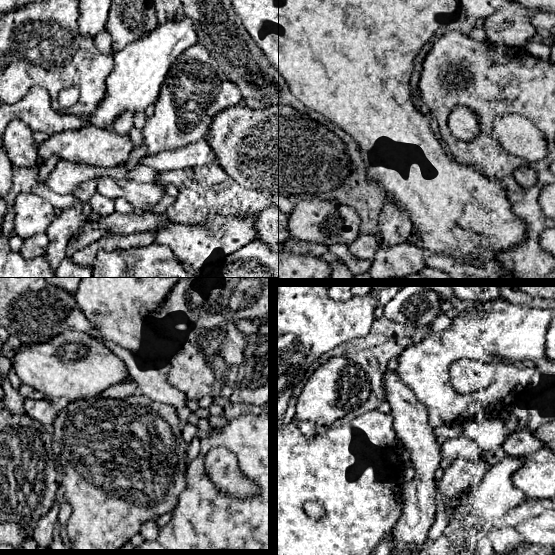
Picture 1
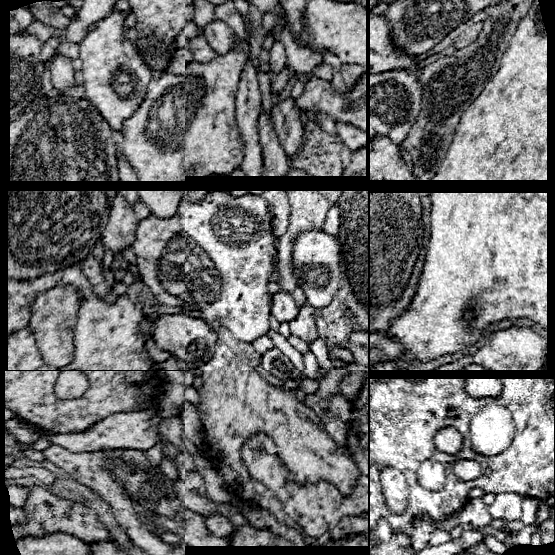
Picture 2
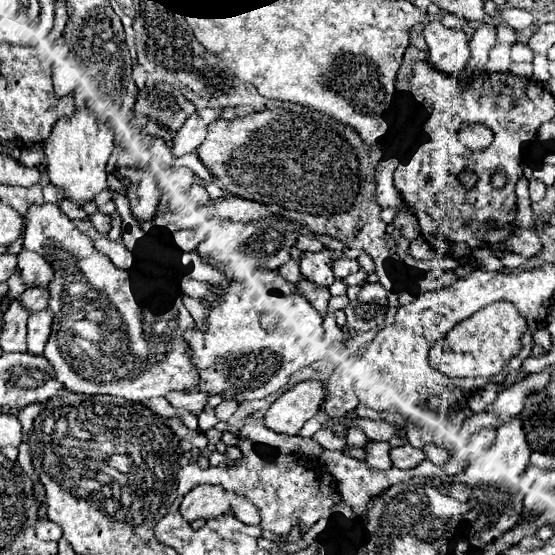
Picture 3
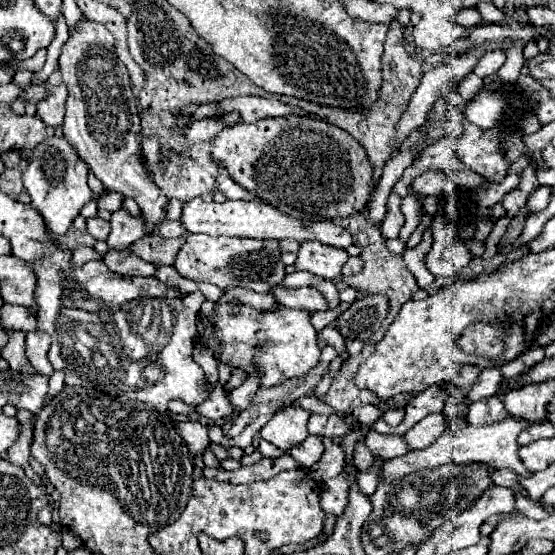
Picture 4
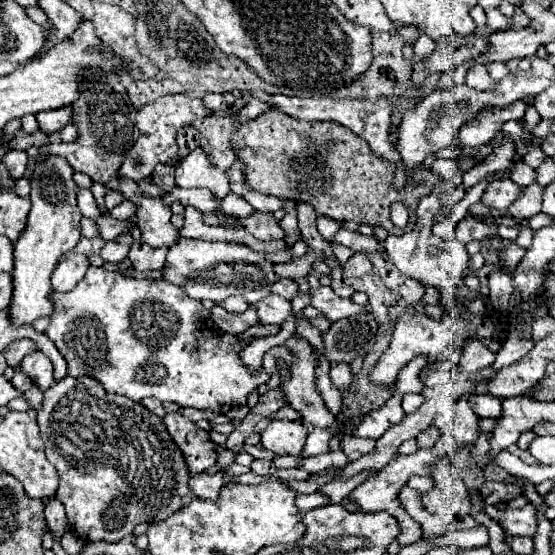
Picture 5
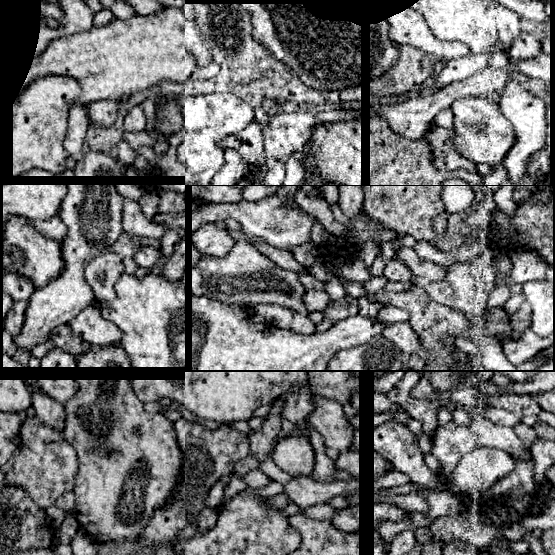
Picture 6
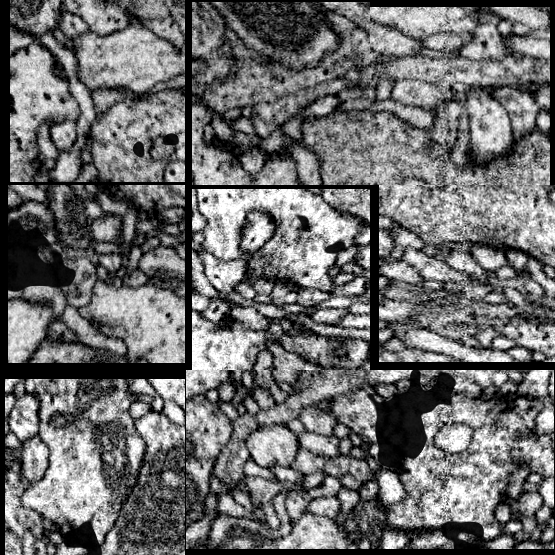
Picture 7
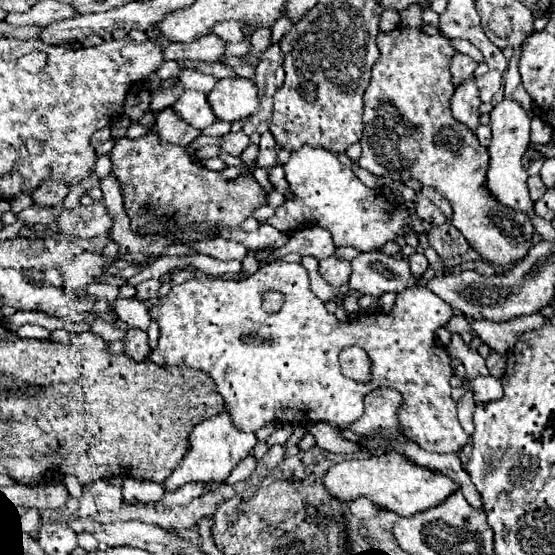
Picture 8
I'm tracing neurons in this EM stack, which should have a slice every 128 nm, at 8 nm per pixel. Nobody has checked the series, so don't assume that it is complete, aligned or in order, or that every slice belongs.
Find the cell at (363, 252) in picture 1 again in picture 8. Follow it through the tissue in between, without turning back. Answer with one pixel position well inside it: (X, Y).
(136, 348)

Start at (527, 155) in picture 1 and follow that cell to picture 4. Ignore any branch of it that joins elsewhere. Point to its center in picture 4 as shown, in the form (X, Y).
(486, 110)

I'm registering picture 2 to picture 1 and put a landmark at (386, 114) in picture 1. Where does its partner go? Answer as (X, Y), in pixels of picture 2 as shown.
(444, 296)

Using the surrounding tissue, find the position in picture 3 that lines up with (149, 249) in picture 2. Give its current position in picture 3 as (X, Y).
(199, 396)

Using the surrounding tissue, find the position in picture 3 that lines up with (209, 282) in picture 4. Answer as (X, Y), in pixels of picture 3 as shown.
(215, 278)

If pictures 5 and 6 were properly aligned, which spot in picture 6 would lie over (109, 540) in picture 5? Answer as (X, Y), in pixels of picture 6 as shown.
(126, 546)

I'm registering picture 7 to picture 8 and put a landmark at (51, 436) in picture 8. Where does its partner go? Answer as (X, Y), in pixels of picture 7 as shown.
(485, 169)

